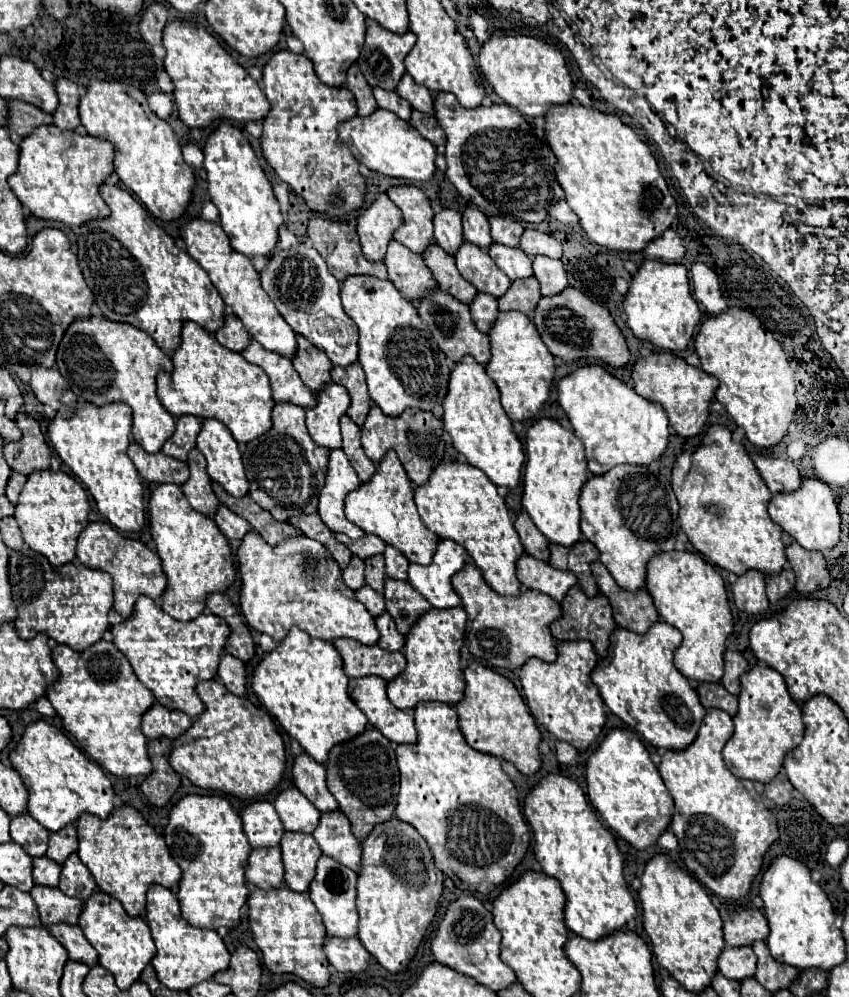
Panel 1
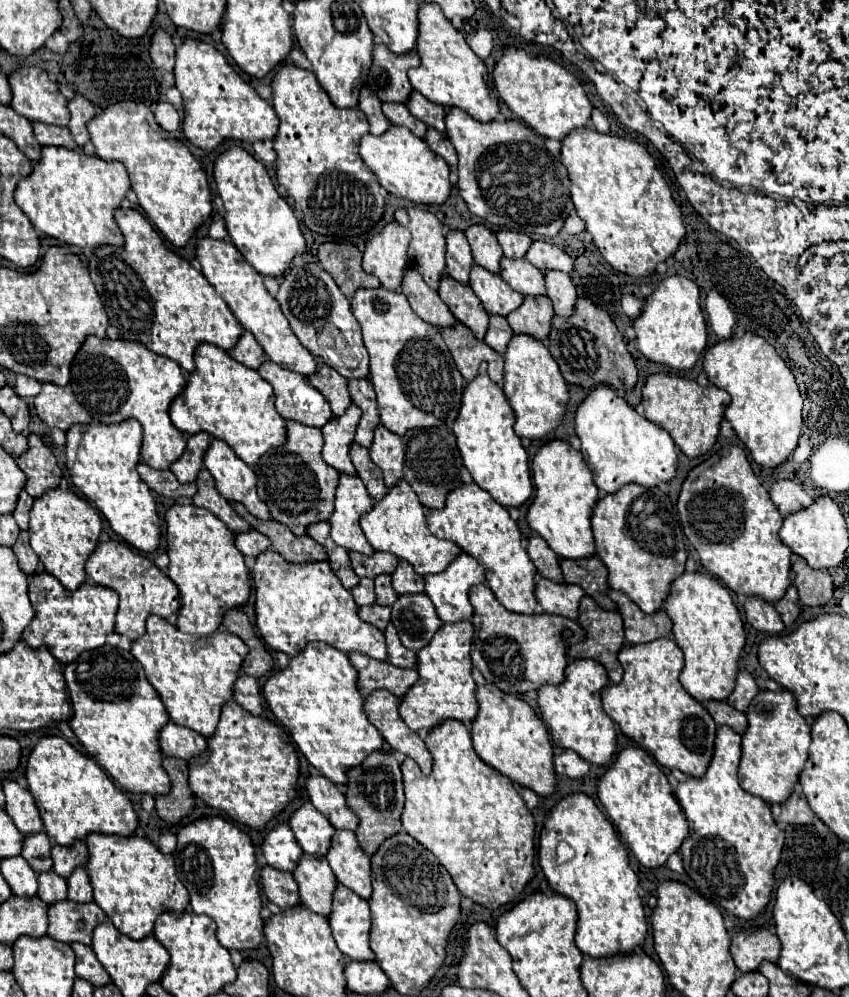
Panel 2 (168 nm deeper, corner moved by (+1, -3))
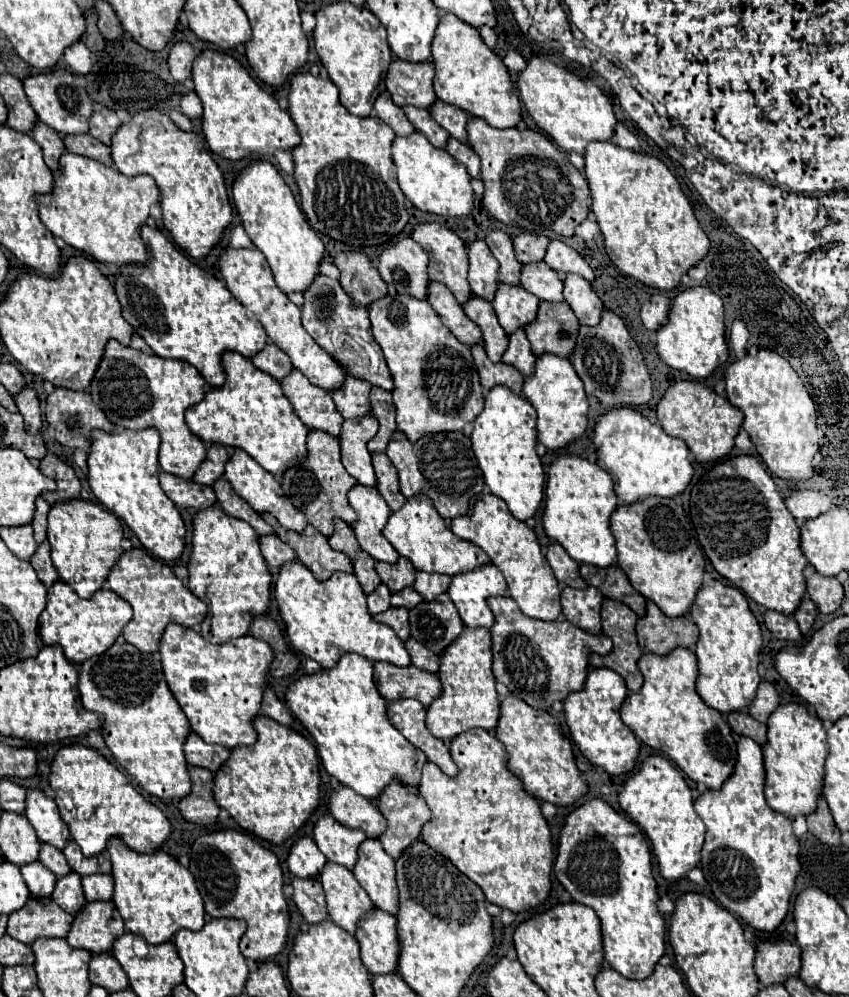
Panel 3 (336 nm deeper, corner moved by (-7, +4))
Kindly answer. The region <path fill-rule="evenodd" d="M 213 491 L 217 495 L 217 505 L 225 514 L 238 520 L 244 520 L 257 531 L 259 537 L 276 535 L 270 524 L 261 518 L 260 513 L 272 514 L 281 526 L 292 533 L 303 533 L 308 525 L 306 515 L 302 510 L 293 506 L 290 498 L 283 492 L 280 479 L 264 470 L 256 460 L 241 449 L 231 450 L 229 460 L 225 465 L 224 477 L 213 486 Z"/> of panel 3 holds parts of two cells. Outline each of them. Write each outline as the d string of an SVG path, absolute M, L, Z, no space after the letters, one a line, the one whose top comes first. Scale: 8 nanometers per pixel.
M241 449L231 450L230 458L225 465L224 477L231 483L235 493L254 508L255 512L272 514L281 526L292 531L293 534L305 531L308 525L306 515L302 510L295 508L290 498L287 498L281 488L280 479L268 473L268 470L264 470L249 454Z
M221 477L219 481L215 482L213 491L217 495L217 505L225 511L225 514L247 522L257 531L259 537L276 535L272 526L261 518L260 513L255 512L254 508L235 493L231 483L225 477Z

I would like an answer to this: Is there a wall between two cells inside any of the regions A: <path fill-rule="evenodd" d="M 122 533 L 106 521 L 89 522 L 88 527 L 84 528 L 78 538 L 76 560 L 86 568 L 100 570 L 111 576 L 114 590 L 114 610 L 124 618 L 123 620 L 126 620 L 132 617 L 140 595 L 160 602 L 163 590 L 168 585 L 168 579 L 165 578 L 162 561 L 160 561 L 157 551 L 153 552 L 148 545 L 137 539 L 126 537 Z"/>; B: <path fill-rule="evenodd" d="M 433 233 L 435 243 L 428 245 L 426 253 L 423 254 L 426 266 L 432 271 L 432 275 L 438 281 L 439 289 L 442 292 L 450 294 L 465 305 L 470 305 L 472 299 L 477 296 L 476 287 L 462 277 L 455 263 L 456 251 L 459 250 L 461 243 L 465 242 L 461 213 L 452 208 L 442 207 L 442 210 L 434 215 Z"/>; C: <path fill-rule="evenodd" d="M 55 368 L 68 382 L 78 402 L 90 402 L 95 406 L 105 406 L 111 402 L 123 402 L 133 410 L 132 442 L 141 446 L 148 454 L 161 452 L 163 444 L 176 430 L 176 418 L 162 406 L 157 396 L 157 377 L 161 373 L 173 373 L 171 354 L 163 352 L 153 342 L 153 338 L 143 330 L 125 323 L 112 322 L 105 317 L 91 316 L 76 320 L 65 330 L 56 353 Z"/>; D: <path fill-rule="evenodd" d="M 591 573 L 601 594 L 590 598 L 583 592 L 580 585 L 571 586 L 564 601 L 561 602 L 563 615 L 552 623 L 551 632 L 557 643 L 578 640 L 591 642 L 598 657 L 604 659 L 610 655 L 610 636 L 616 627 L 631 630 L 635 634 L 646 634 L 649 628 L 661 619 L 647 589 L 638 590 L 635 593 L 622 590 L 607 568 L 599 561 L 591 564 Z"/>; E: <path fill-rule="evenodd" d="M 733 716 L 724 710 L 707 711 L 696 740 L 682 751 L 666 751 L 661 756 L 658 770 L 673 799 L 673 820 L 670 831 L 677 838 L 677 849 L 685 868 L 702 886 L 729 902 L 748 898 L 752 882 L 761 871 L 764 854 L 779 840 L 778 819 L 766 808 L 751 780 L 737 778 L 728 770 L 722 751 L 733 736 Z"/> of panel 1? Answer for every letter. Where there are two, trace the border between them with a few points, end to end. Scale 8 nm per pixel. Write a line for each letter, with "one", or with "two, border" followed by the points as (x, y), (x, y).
A: one
B: two, border (435, 243), (445, 251), (454, 257)
C: one
D: two, border (601, 592), (612, 608), (613, 620), (617, 626)
E: one

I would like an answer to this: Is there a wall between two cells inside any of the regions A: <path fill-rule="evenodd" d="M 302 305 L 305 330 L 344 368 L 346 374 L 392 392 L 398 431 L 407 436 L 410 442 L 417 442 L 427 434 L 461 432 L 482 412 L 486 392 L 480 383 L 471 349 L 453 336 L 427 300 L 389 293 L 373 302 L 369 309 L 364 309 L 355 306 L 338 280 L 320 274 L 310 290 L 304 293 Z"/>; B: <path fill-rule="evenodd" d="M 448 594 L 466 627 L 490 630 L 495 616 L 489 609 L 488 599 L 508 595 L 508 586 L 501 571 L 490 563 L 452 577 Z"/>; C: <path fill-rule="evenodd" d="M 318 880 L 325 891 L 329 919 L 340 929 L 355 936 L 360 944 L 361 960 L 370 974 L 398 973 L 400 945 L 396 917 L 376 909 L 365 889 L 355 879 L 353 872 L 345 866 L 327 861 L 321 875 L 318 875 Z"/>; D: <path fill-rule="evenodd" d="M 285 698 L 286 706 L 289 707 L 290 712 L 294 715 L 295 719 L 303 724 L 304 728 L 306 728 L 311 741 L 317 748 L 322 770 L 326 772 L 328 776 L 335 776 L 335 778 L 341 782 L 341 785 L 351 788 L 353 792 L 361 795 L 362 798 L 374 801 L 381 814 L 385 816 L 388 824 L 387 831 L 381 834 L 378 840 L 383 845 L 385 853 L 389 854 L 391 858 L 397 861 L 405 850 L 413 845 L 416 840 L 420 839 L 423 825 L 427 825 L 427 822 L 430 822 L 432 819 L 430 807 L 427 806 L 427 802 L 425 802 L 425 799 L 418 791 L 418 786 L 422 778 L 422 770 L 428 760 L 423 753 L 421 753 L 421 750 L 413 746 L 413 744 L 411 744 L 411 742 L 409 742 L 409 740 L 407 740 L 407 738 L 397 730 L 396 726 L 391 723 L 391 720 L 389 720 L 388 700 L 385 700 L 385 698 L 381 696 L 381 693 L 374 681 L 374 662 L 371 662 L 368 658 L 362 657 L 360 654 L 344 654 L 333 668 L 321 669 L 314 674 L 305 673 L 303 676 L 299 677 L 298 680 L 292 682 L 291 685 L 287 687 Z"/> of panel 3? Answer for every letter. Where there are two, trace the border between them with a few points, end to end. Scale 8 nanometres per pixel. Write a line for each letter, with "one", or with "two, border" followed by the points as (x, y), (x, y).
A: two, border (368, 309), (372, 336), (380, 347), (392, 377), (392, 391)
B: one
C: two, border (376, 909), (357, 924), (357, 930), (354, 935)
D: two, border (417, 789), (393, 780), (380, 793), (375, 802)

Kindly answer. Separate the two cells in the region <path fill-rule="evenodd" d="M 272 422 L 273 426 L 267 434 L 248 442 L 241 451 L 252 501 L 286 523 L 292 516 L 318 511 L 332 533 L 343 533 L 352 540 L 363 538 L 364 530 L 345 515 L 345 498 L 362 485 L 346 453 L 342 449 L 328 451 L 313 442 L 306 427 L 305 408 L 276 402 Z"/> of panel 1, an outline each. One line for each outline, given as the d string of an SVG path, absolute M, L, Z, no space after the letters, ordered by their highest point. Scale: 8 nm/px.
M276 402L272 422L273 426L267 434L243 447L242 461L250 482L252 501L279 521L289 523L292 516L317 512L328 470L329 451L313 442L306 427L305 408Z
M342 449L329 450L328 470L317 511L332 533L343 533L352 540L363 538L365 532L346 518L345 498L360 485L361 478L346 453Z

